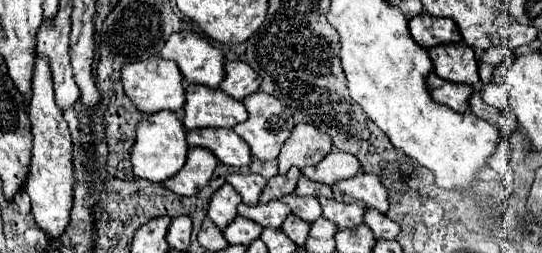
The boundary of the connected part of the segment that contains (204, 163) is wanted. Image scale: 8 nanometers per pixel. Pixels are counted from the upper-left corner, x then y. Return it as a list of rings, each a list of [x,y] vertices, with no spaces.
[[[191,147],[185,167],[177,175],[167,179],[165,187],[177,195],[191,197],[191,195],[199,193],[211,181],[211,175],[213,175],[217,163],[219,163],[217,157],[209,149]]]

